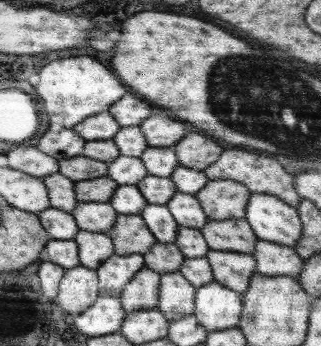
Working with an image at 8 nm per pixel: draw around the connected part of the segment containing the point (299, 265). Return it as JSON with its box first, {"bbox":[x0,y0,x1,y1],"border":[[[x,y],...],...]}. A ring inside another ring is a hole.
{"bbox":[254,240,304,278],"border":[[[257,240],[254,256],[256,272],[262,275],[289,275],[297,278],[304,268],[304,260],[294,247],[281,243]]]}

